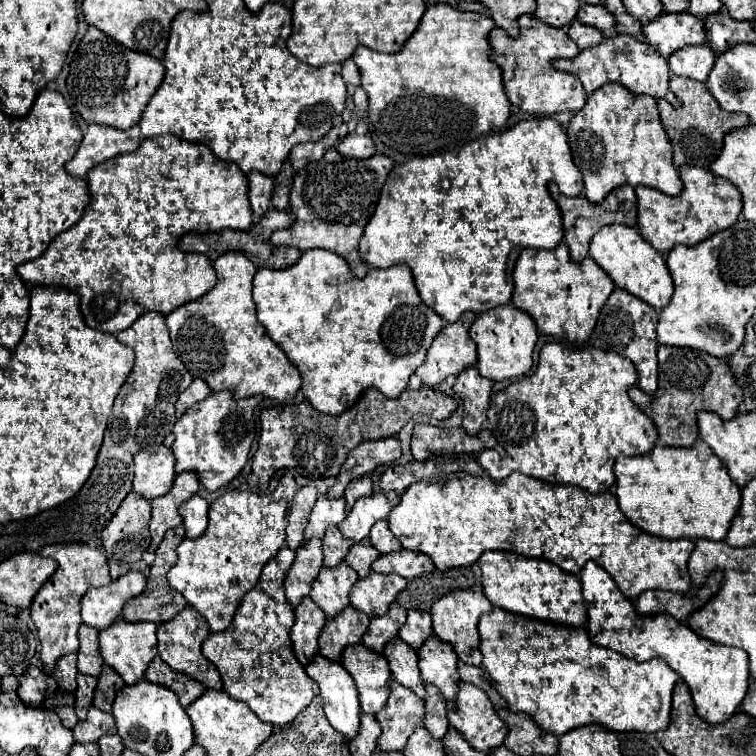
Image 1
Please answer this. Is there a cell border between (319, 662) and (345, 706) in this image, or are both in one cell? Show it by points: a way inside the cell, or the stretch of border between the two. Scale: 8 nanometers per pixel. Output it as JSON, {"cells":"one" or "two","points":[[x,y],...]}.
{"cells":"one","points":[[328,683]]}

